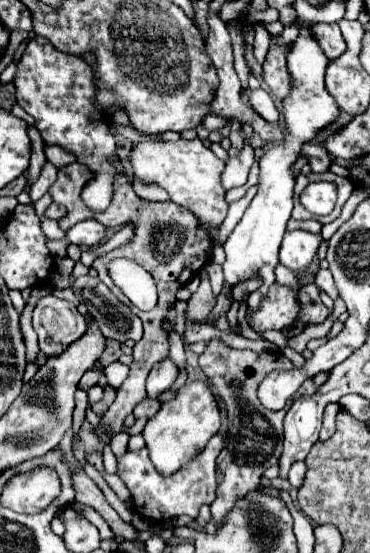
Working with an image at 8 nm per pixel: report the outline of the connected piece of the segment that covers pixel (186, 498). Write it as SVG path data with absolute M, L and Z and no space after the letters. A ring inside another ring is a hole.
M225 432L217 434L207 442L201 454L195 456L185 468L179 468L179 472L173 472L171 476L161 476L155 466L149 460L147 448L143 450L127 450L123 456L117 458L117 474L123 478L125 486L131 492L133 508L139 516L143 516L147 522L163 522L179 516L191 516L197 518L199 508L203 504L213 504L215 490L217 490L217 476L215 476L215 460L225 444Z

